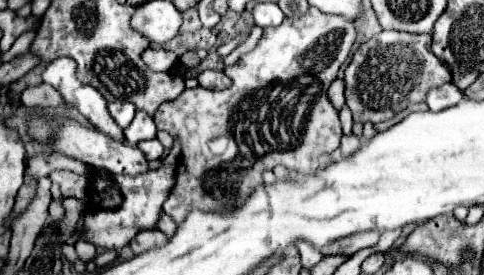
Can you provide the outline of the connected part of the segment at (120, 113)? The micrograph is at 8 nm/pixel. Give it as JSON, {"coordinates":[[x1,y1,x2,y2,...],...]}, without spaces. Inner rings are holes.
{"coordinates":[[108,102,108,112,120,128,126,128,134,118,136,106,132,102]]}

